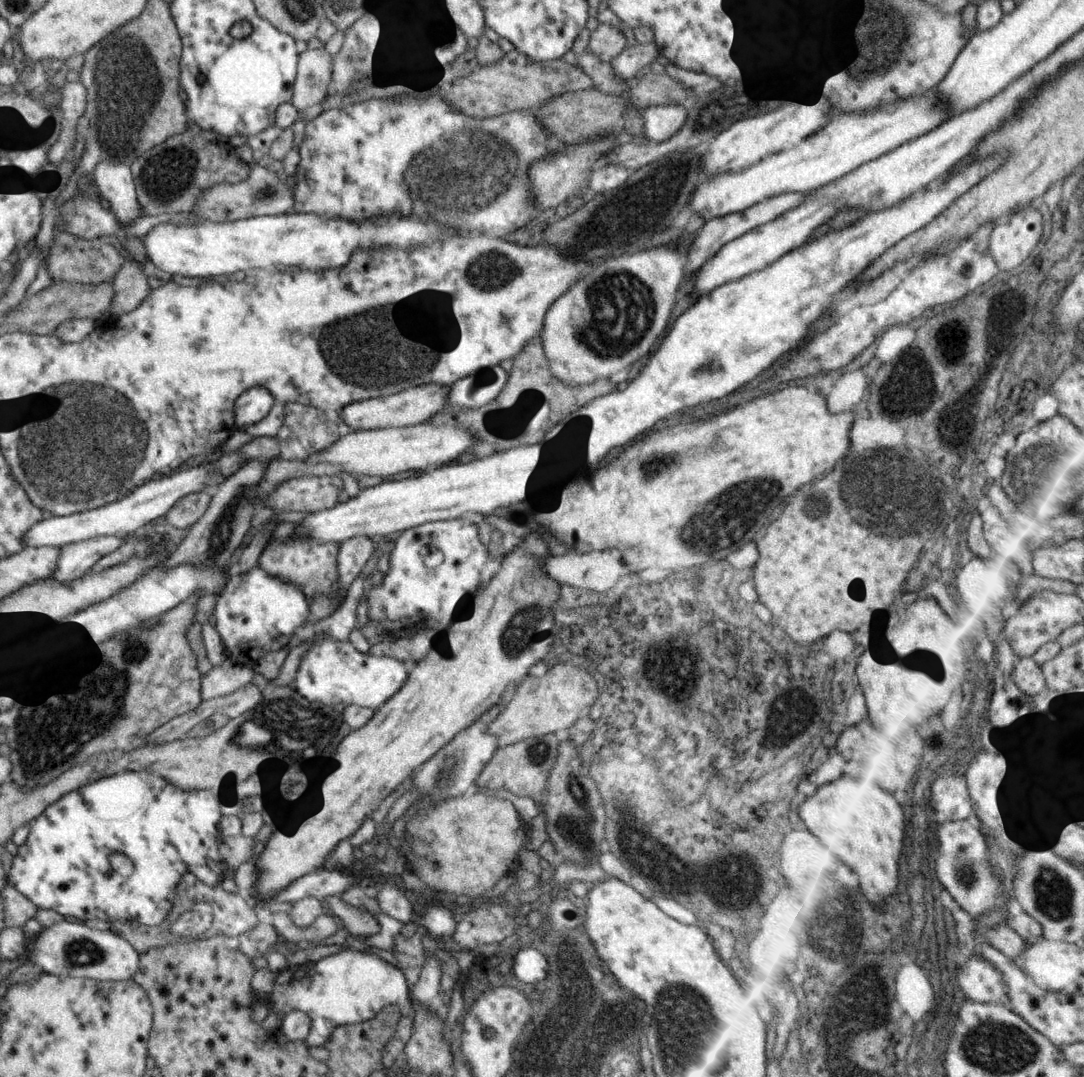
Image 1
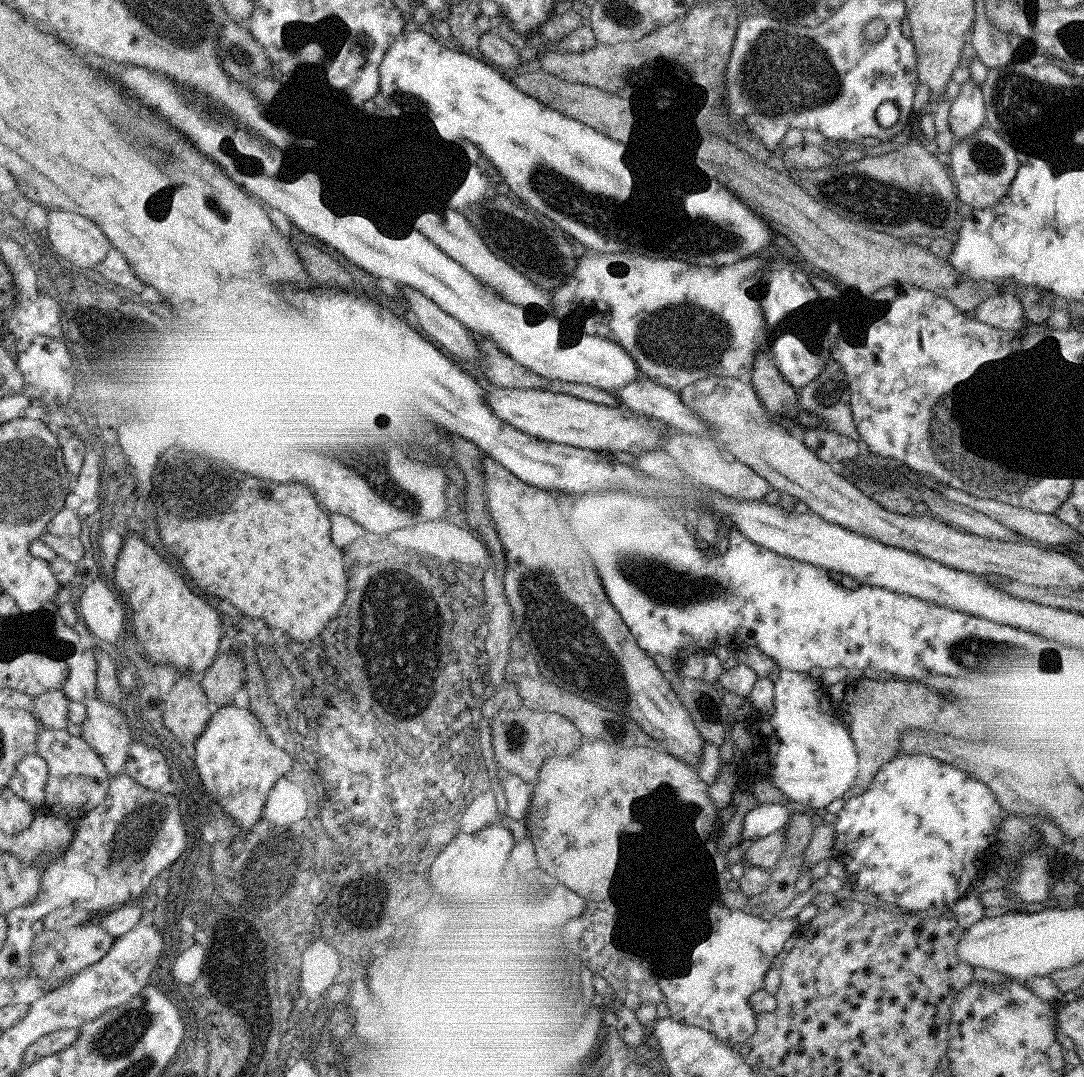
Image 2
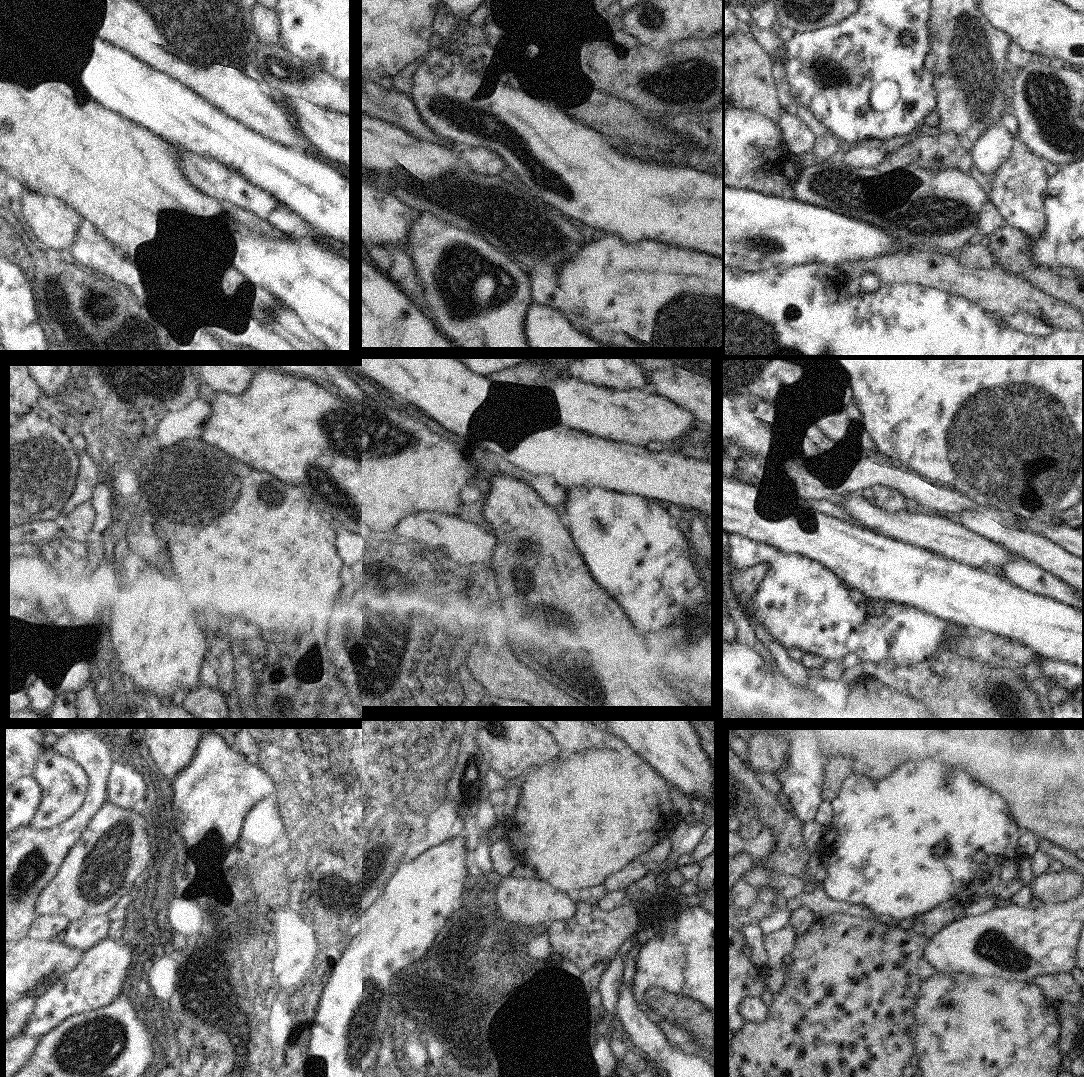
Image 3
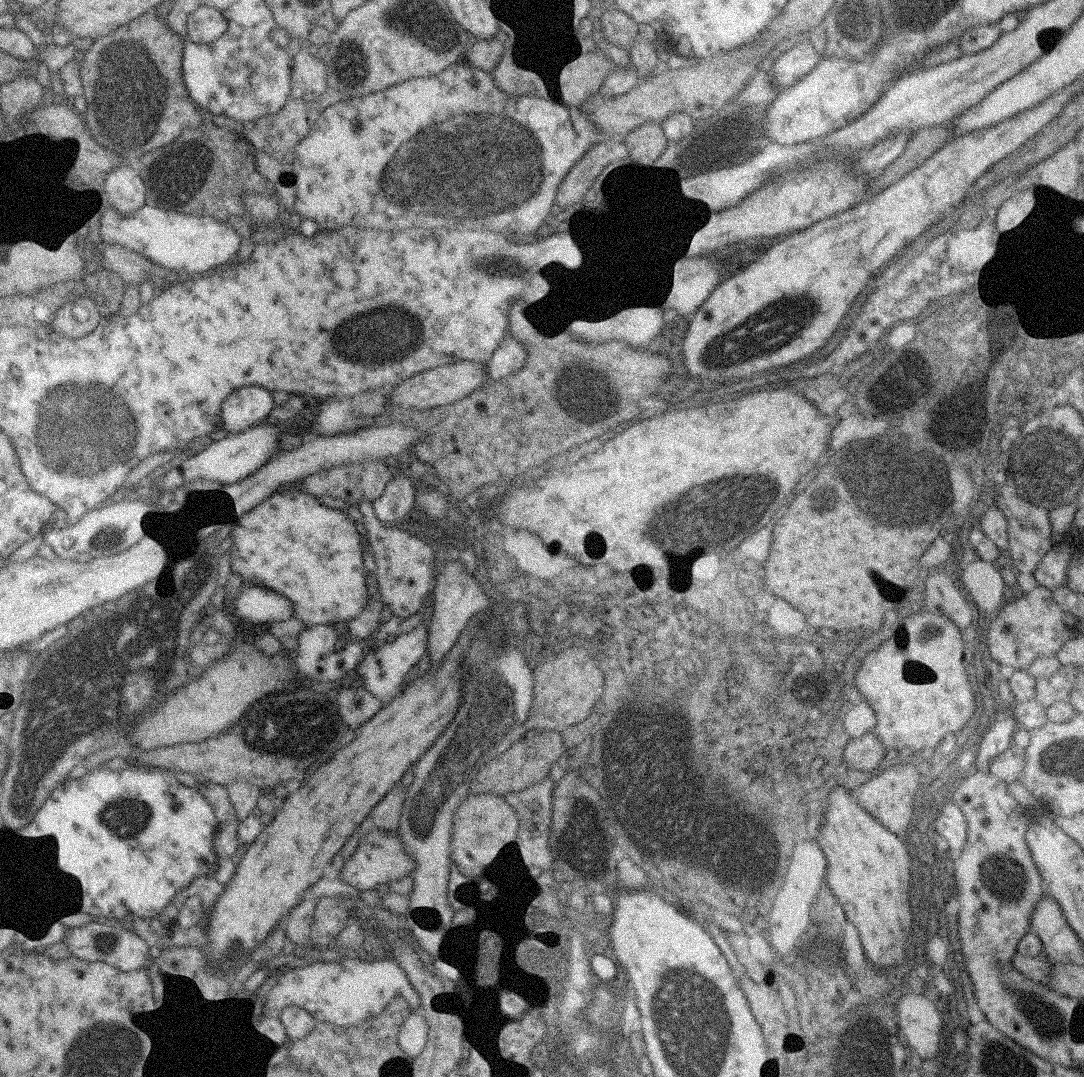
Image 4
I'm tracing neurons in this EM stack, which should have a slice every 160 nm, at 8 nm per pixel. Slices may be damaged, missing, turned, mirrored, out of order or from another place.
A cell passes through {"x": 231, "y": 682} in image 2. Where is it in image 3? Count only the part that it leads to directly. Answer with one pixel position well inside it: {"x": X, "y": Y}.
{"x": 207, "y": 706}

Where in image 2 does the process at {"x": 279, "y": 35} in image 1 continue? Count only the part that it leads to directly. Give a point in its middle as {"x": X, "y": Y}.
{"x": 827, "y": 78}

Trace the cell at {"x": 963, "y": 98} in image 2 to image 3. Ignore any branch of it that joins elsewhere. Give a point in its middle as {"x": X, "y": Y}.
{"x": 992, "y": 149}

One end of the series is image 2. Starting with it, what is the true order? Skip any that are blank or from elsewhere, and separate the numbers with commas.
2, 3, 1, 4

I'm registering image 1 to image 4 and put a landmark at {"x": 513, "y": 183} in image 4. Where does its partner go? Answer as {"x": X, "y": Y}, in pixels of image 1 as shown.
{"x": 507, "y": 192}

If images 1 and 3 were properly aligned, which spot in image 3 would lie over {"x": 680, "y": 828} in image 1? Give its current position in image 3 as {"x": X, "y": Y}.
{"x": 364, "y": 812}

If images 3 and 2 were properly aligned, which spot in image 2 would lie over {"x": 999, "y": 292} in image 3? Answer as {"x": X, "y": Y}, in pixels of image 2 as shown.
{"x": 973, "y": 286}

